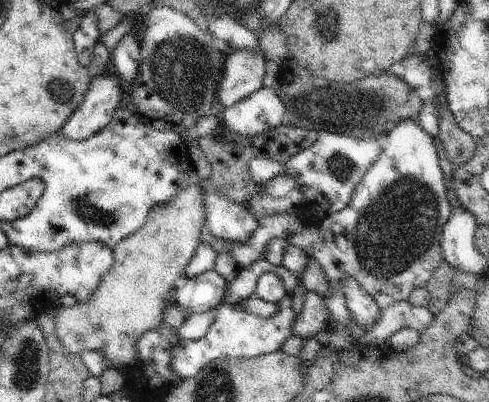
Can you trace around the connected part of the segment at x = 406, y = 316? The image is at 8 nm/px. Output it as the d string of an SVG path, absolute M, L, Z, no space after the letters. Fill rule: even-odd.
M401 300L382 311L382 316L373 329L365 331L363 335L357 335L357 344L384 347L386 339L396 331L413 328L422 332L435 318L428 308L413 305L408 300Z

